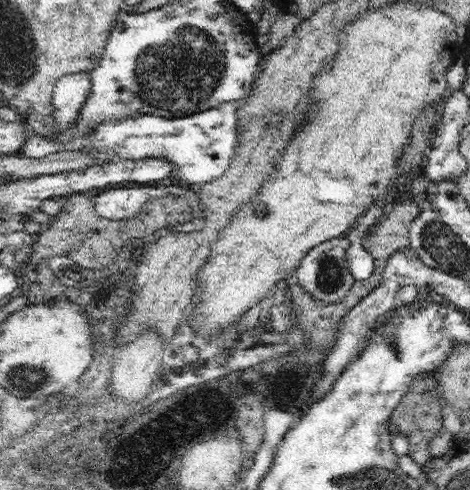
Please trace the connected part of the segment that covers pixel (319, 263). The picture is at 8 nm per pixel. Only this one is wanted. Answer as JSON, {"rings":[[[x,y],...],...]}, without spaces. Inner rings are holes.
{"rings":[[[340,236],[317,244],[304,255],[295,270],[296,277],[301,287],[309,292],[312,298],[326,303],[341,303],[348,296],[355,281],[346,257],[348,248],[350,248],[348,239],[346,236]]]}

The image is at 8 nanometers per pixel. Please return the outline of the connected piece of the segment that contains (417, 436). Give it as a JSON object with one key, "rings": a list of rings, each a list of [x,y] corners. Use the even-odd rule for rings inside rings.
{"rings":[[[435,374],[422,375],[415,379],[415,382],[402,396],[394,412],[390,416],[389,431],[392,436],[403,434],[409,441],[408,455],[416,461],[416,464],[423,465],[427,460],[432,459],[428,443],[436,437],[440,430],[443,430],[441,404],[435,388],[438,381]]]}

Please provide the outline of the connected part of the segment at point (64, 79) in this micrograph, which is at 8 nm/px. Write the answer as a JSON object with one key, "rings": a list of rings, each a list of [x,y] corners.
{"rings":[[[86,72],[61,76],[52,92],[54,120],[57,130],[66,130],[80,114],[80,109],[89,98],[92,81]]]}

